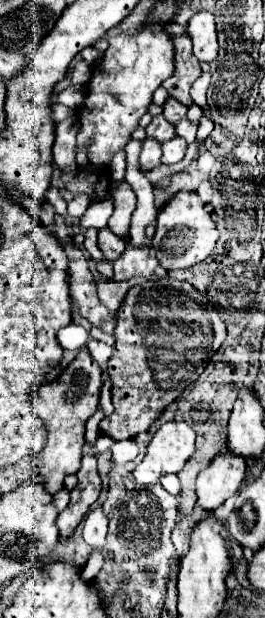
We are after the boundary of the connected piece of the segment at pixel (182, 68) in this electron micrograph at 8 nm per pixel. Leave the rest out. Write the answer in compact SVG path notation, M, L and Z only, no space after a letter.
M176 35L172 43L176 47L176 71L168 81L162 83L162 87L180 103L190 105L190 87L198 79L198 75L202 75L202 69L192 53L192 41L188 35Z

